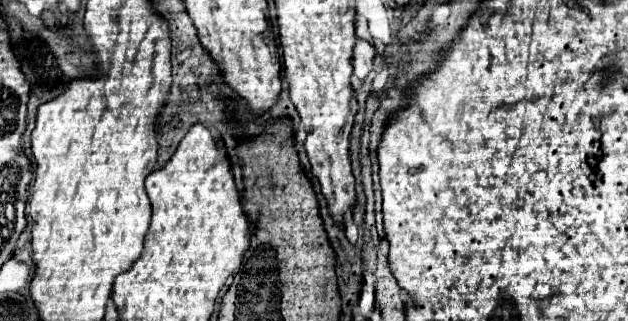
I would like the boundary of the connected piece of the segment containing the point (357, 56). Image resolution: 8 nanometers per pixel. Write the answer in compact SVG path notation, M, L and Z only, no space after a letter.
M357 39L355 43L355 51L353 51L353 73L363 81L365 75L371 69L371 61L373 61L373 45L367 43L365 39Z

